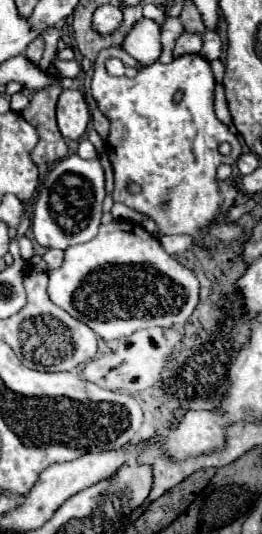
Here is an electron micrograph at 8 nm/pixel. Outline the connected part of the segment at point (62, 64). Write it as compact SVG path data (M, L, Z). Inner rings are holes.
M54 59L52 65L62 73L62 77L76 77L82 71L78 61L60 61L60 59Z

